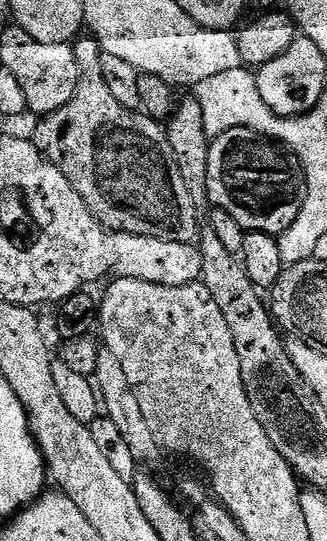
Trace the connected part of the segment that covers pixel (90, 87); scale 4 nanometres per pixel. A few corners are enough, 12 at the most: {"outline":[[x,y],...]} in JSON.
{"outline":[[76,42],[74,95],[34,145],[111,231],[194,242],[166,130]]}

